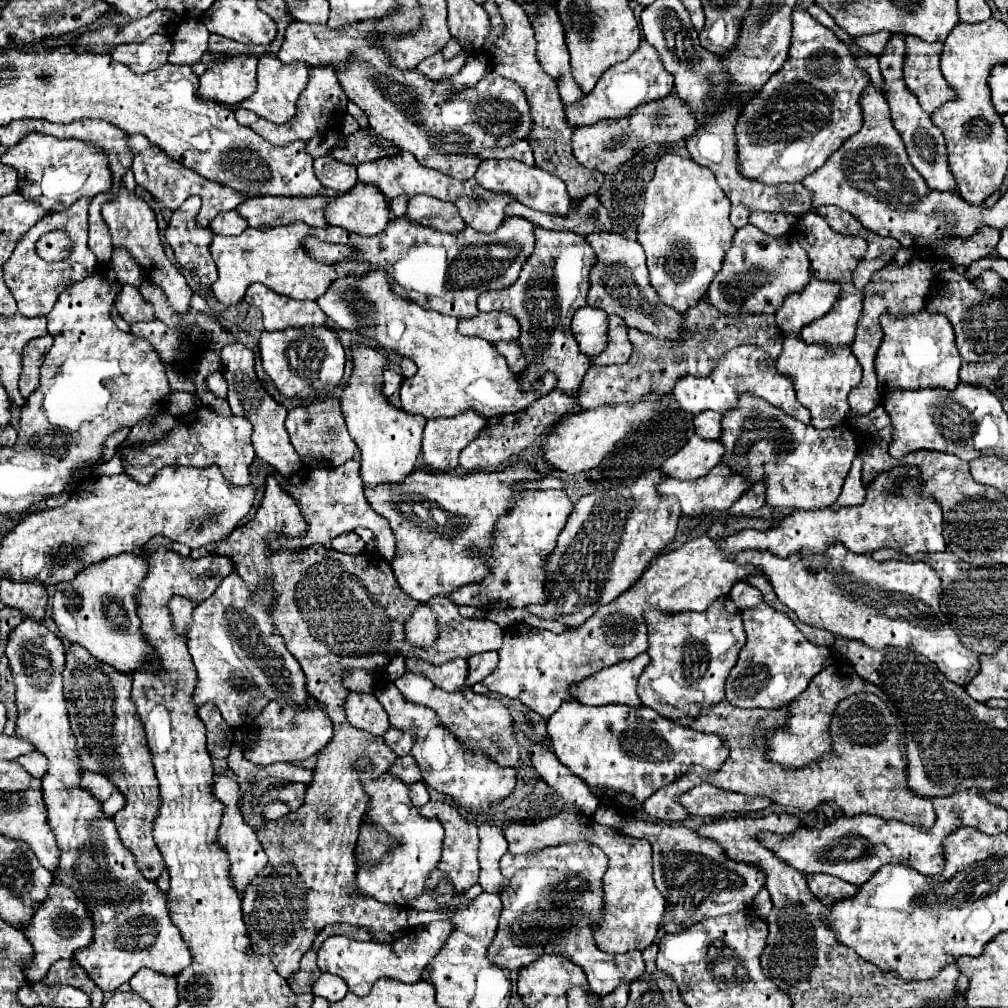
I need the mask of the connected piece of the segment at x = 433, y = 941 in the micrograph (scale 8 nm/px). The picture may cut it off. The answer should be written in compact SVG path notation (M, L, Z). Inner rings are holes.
M440 920L440 922L430 922L430 924L408 930L404 938L400 938L392 946L378 944L378 942L348 940L346 936L334 936L334 938L328 938L320 948L318 968L322 972L340 976L348 984L348 990L358 996L366 996L370 988L374 986L374 982L380 978L394 978L394 980L412 984L414 980L420 980L422 970L438 954L440 946L446 942L450 932L452 932L452 926Z

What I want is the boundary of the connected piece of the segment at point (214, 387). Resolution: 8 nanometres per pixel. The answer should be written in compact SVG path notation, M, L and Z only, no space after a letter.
M212 374L212 376L208 376L208 388L216 394L216 396L220 396L220 398L226 398L226 382L224 382L224 376L222 374Z

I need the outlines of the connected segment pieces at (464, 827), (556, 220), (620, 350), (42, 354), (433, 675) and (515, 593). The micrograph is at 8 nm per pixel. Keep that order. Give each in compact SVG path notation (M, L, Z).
M438 800L438 802L428 802L428 804L422 806L418 812L420 812L420 816L424 816L424 818L438 818L438 822L440 822L442 828L444 828L444 842L442 842L442 858L440 858L436 870L430 872L430 876L426 878L426 884L424 884L424 892L422 892L416 900L412 900L410 908L414 908L414 910L434 910L434 912L440 912L442 908L434 902L434 896L428 894L428 888L430 888L430 886L434 888L442 878L450 878L450 880L454 882L454 888L456 888L458 892L466 892L472 884L478 882L478 872L480 872L480 868L478 868L478 858L476 858L476 850L478 850L478 828L476 828L476 824L468 822L468 820L458 812L458 808L454 808L452 804L440 802L440 800Z
M588 196L580 202L576 210L570 210L566 216L558 214L544 214L532 210L518 201L508 205L506 217L519 216L528 218L530 222L546 228L546 230L570 230L580 236L588 236L594 232L610 232L612 220L608 218L608 210L600 204L596 196Z
M610 316L610 330L608 330L608 346L606 350L596 356L596 364L608 366L608 364L624 364L628 362L632 352L630 340L628 340L628 326L620 316Z
M50 334L40 336L36 340L30 340L24 346L22 374L20 374L20 392L24 398L28 398L36 390L36 384L40 378L40 366L42 366L42 360L46 358L50 348L52 348L52 336Z
M408 658L406 668L414 674L426 676L428 680L432 680L438 688L442 688L446 692L462 690L464 682L466 682L466 674L468 674L468 664L464 658L450 660L440 666L434 666L434 664L430 664L426 660L418 660L418 658Z
M528 490L528 494L516 494L514 504L494 524L492 548L490 548L490 574L480 580L466 584L452 592L448 598L458 606L476 608L524 608L528 604L544 604L546 594L546 558L554 552L558 534L566 526L572 512L572 502L564 490Z

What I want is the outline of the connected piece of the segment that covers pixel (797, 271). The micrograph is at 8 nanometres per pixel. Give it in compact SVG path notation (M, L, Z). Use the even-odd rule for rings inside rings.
M748 224L740 228L734 236L732 248L726 252L720 274L714 278L708 288L708 300L720 312L728 316L740 314L776 314L782 308L786 296L794 292L802 292L810 282L810 262L808 254L796 242L794 234L784 236L768 236L756 226Z

